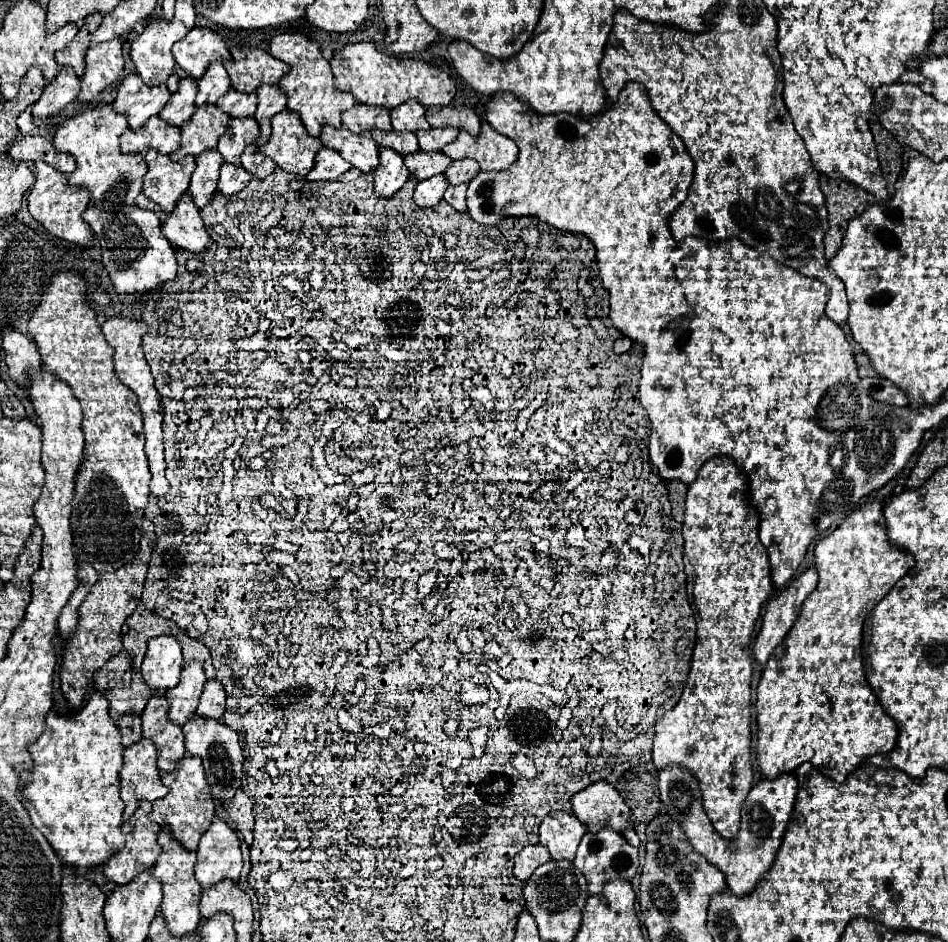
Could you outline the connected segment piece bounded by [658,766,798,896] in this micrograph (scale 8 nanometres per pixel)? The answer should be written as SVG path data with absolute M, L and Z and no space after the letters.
M664 766L662 770L658 770L658 790L664 802L664 812L682 826L694 850L724 872L726 884L730 890L734 890L736 896L746 896L748 892L752 892L754 886L770 870L770 864L774 862L776 850L784 836L784 828L790 820L788 814L792 812L792 806L796 802L796 788L798 782L794 774L780 774L774 780L762 778L744 800L738 836L732 840L724 840L720 834L716 834L712 822L702 808L700 786L694 774L690 774L682 766Z

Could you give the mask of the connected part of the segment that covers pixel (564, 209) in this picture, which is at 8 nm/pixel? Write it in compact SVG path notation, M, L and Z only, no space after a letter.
M628 82L622 92L620 92L620 98L612 104L610 110L606 110L604 114L596 114L592 116L590 120L588 118L578 118L578 116L572 116L572 114L554 114L554 116L540 116L536 114L526 102L522 102L520 98L516 98L512 92L496 92L488 106L486 106L486 120L504 136L512 138L516 144L518 144L518 160L504 172L478 172L472 180L470 180L470 186L468 186L468 194L466 194L466 200L468 200L468 212L472 214L472 218L480 224L498 224L502 218L506 216L538 216L542 222L548 222L552 226L556 226L558 230L568 230L568 232L576 232L576 234L586 234L594 246L596 246L596 258L598 258L598 266L600 266L600 278L602 278L602 284L604 288L610 292L610 320L612 324L624 334L628 336L630 340L634 342L640 342L640 344L646 344L648 336L652 334L658 334L666 328L666 324L672 324L680 314L678 314L678 308L684 300L682 292L680 292L680 284L674 276L674 266L670 262L670 252L676 248L676 242L668 230L668 218L670 214L684 202L684 198L688 196L688 188L692 184L692 172L694 172L694 164L692 164L692 158L688 154L688 150L684 148L684 142L682 138L678 138L672 128L662 122L662 118L654 112L652 104L650 104L650 98L648 98L648 90L646 86L638 84L638 82Z

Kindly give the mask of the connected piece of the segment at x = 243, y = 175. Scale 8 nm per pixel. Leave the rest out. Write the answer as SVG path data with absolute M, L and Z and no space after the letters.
M224 162L220 168L220 180L218 180L218 192L224 196L234 196L244 190L244 186L252 180L252 174L244 170L242 166L234 166Z

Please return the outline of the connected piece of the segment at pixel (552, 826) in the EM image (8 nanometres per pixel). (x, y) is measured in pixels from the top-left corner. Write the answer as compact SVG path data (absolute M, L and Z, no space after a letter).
M552 812L540 824L540 844L554 860L574 860L586 826L570 812Z

